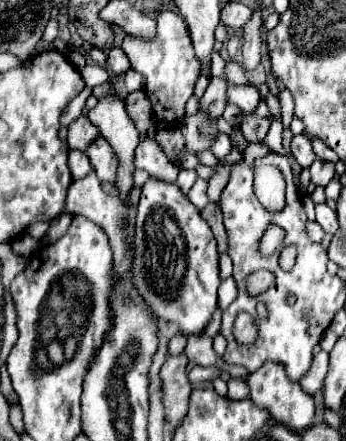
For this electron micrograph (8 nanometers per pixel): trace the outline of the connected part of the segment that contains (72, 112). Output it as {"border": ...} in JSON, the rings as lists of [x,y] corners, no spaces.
{"border":[[[84,87],[84,91],[64,109],[64,113],[62,113],[62,117],[60,117],[60,123],[64,125],[64,127],[68,127],[76,117],[80,117],[82,115],[82,109],[84,109],[84,103],[86,103],[86,99],[92,95],[92,89],[90,87]]]}

